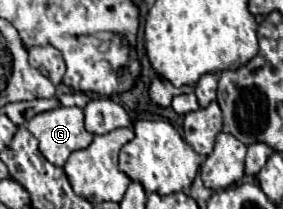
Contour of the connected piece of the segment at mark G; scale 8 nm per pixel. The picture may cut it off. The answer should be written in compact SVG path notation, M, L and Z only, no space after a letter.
M58 107L32 117L26 129L40 141L42 155L64 167L74 151L86 149L94 139L84 127L84 113L78 107Z

